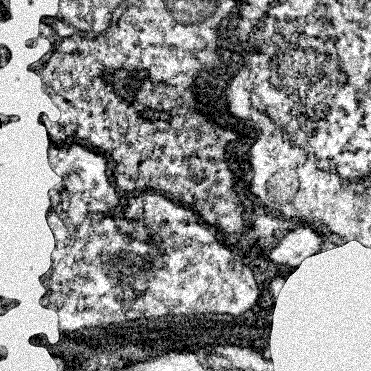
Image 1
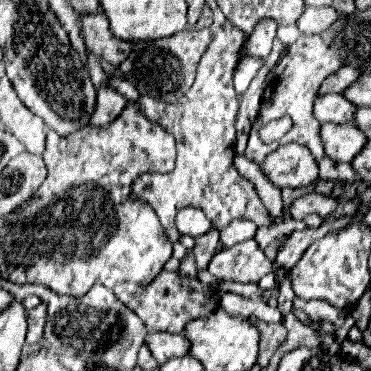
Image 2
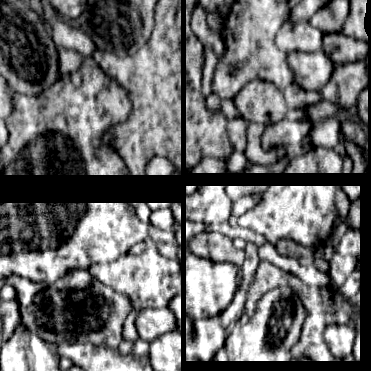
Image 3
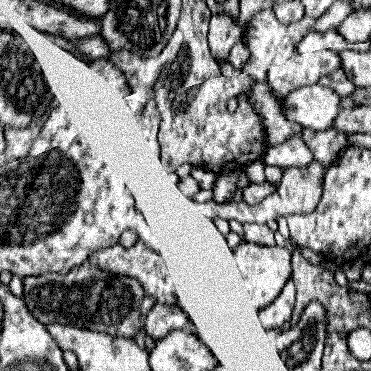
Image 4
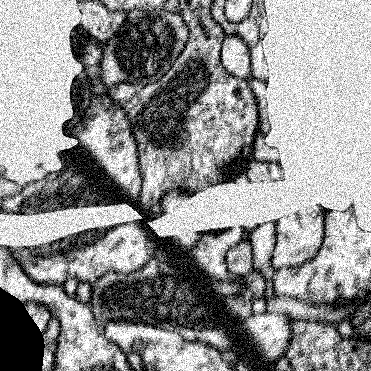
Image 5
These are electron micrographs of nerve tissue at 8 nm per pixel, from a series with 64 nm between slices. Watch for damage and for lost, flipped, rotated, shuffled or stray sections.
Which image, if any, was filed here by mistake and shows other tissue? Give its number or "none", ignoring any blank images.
1

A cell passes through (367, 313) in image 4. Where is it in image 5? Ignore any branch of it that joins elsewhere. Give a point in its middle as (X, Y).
(344, 366)

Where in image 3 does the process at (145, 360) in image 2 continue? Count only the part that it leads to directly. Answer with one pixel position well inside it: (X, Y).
(130, 329)

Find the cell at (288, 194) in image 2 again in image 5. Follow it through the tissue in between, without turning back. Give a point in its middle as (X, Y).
(260, 174)

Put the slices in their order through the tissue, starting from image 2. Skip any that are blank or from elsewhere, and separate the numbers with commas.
2, 3, 4, 5

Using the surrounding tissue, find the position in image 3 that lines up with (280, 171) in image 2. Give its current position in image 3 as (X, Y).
(242, 108)

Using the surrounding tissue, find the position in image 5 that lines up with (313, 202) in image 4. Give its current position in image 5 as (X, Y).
(312, 246)

